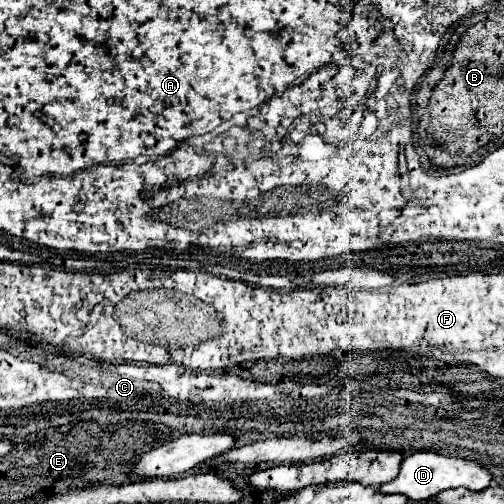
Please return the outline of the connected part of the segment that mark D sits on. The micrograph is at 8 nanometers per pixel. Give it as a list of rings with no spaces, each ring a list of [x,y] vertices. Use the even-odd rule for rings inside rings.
[[[419,451],[419,453],[413,453],[413,455],[405,457],[403,463],[401,463],[401,471],[395,477],[395,481],[391,481],[387,485],[381,485],[379,491],[383,491],[383,493],[403,493],[411,501],[423,501],[423,499],[435,497],[437,493],[441,493],[445,489],[453,489],[453,487],[467,487],[471,491],[483,491],[485,487],[489,487],[491,479],[493,479],[493,475],[489,473],[489,469],[479,465],[477,461],[445,457],[445,455],[431,453],[431,451]]]

